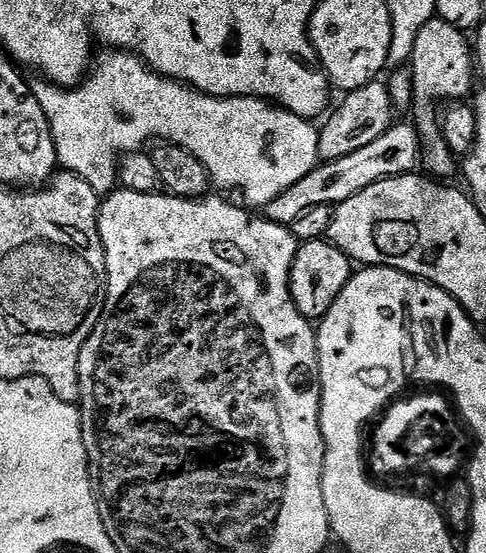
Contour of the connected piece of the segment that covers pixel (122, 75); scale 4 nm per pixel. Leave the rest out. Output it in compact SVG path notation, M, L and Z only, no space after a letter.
M118 48L108 49L106 52L103 52L100 58L98 55L90 67L89 73L74 88L64 88L46 80L39 80L39 83L37 81L34 83L33 89L37 100L41 104L41 108L45 108L45 116L49 120L49 128L53 132L53 144L57 144L57 156L59 157L60 167L68 174L81 176L81 180L85 180L85 184L89 184L89 188L93 188L93 192L100 196L106 196L116 189L120 157L124 154L142 151L146 147L143 145L150 138L159 138L155 140L188 150L193 157L201 160L201 164L207 169L207 175L210 176L212 183L216 187L224 186L227 190L236 190L237 193L243 194L244 200L248 202L244 203L251 208L267 207L270 202L277 200L283 192L293 188L293 184L297 184L297 180L309 176L309 172L313 172L321 161L319 156L319 132L314 121L297 116L293 112L283 109L282 106L276 106L261 98L214 98L212 94L203 94L182 82L172 82L169 78L162 78L138 54L124 52Z

